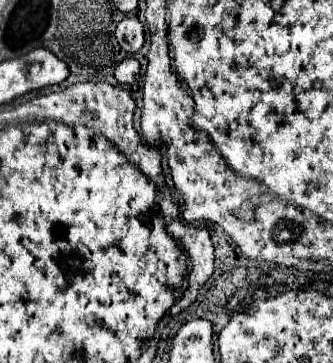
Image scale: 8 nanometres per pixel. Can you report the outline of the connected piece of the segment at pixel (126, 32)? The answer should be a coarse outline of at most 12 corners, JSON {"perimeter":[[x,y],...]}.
{"perimeter":[[137,18],[117,24],[119,46],[135,54],[145,44],[143,24]]}

